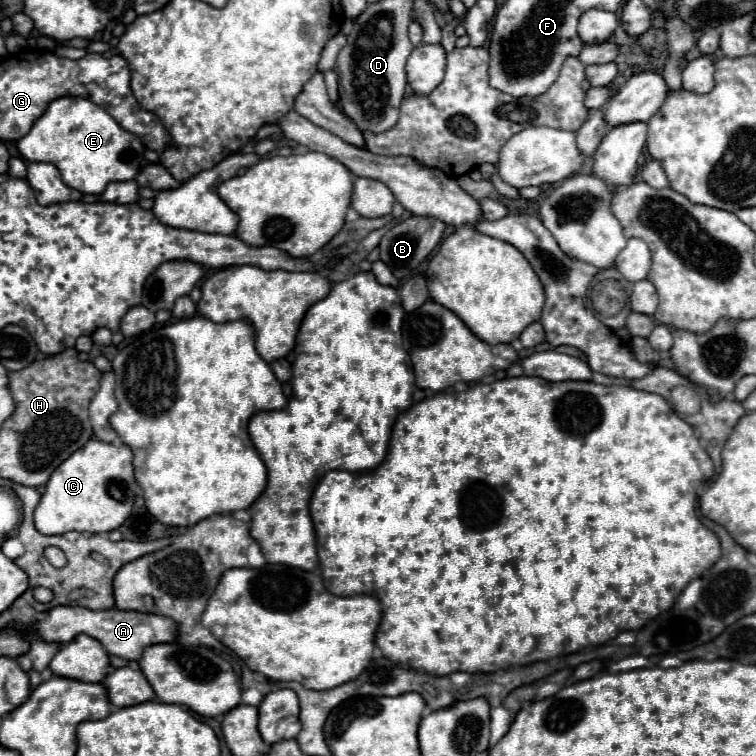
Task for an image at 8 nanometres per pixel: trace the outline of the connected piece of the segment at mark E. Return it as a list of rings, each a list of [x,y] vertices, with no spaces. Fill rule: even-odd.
[[[83,97],[55,99],[31,131],[19,139],[17,149],[27,161],[53,163],[71,189],[91,195],[101,195],[107,183],[135,179],[145,151],[137,135],[125,131],[103,107]]]

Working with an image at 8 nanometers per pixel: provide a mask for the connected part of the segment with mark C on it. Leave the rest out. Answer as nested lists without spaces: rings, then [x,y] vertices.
[[[89,439],[65,459],[47,481],[47,489],[35,509],[35,527],[43,535],[65,535],[69,531],[107,533],[125,523],[133,511],[133,451],[127,445],[113,445]]]

